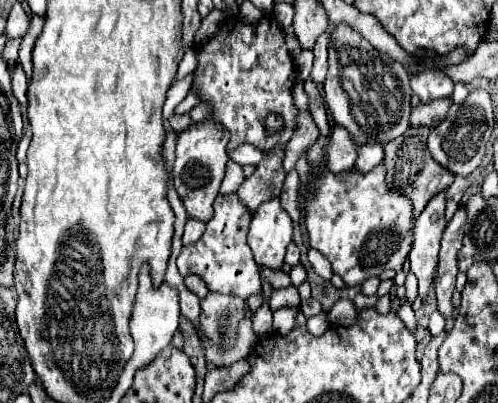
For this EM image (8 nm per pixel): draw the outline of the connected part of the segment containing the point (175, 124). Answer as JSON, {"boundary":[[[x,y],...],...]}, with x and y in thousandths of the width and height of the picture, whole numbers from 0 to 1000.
{"boundary":[[[349,283],[337,295],[337,303],[341,318],[351,325],[367,325],[367,320],[373,320],[384,308],[384,298],[378,283],[371,285]]]}

